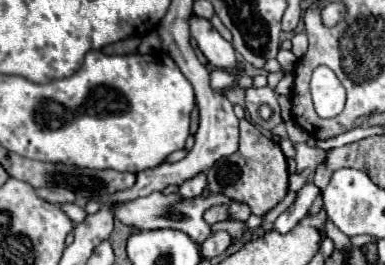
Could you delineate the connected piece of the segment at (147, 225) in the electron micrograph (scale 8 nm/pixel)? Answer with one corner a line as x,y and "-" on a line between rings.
151,193
147,197
139,197
131,203
125,203
125,205
119,205
115,209
115,217
137,229
137,231
153,231
153,229
177,229
177,231
183,231
187,233
197,245
201,245
209,235
213,235
213,229
209,223
205,223
203,219
203,213
213,207
213,205
221,205
221,203
229,203
229,211
231,211
231,219
239,219
239,221
247,221
251,211
245,203
233,203
229,197
225,197
223,193
203,193
199,197
193,197
193,199
183,199
181,195
177,193

